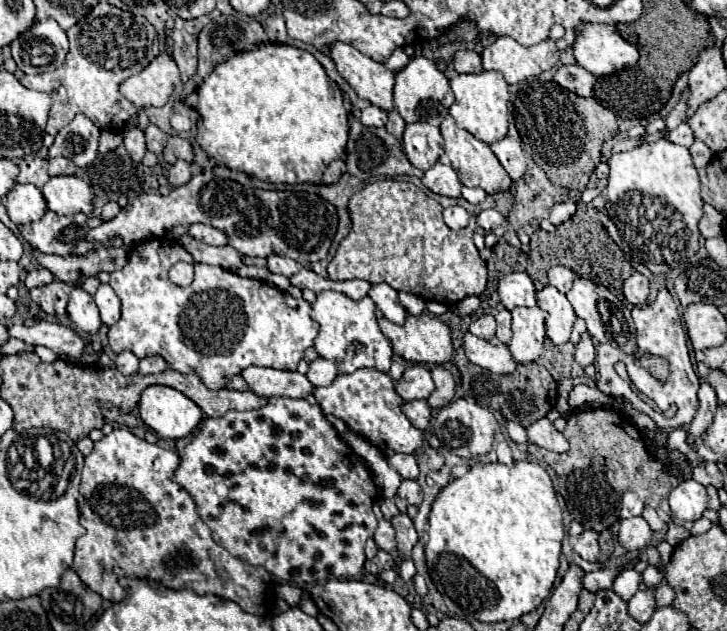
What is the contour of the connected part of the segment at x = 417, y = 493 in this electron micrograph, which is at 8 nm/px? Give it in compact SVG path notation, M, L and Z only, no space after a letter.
M403 481L397 495L399 495L403 501L407 501L407 503L411 503L411 505L417 505L417 507L419 507L421 501L423 501L423 489L421 489L421 485L419 485L417 481Z

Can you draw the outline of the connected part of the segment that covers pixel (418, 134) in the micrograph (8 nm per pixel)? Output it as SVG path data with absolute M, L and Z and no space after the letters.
M429 123L407 125L403 133L403 151L417 169L427 171L443 155L443 137L439 127Z

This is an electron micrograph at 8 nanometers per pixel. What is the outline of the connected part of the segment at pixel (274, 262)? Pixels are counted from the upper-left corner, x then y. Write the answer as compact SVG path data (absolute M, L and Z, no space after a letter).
M271 255L267 257L267 269L271 273L279 273L279 275L285 275L285 277L291 277L299 271L297 263L293 259L287 259L287 257L279 257L279 255Z

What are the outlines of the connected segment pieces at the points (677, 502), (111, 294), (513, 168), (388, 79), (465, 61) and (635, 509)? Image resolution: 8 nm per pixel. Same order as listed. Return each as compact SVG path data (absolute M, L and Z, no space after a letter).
M687 479L669 493L669 505L673 515L681 521L701 519L707 509L707 491L697 481Z
M99 285L95 293L95 303L101 311L101 321L105 325L111 327L113 323L117 323L117 319L121 317L121 301L117 299L117 293L109 285Z
M505 137L501 141L495 141L491 145L491 149L497 155L497 159L501 161L501 165L505 167L505 171L509 173L509 177L513 181L519 181L527 169L525 153L523 153L521 145L513 137Z
M345 43L333 45L331 59L337 65L339 73L349 81L349 85L361 99L371 101L383 111L395 109L393 103L395 75L393 71L385 69L383 63L369 59L367 55L359 53L355 47Z
M457 51L453 57L453 65L457 73L481 73L481 57L475 51Z
M625 491L621 501L621 519L637 517L641 515L641 511L643 511L643 501L633 491Z

